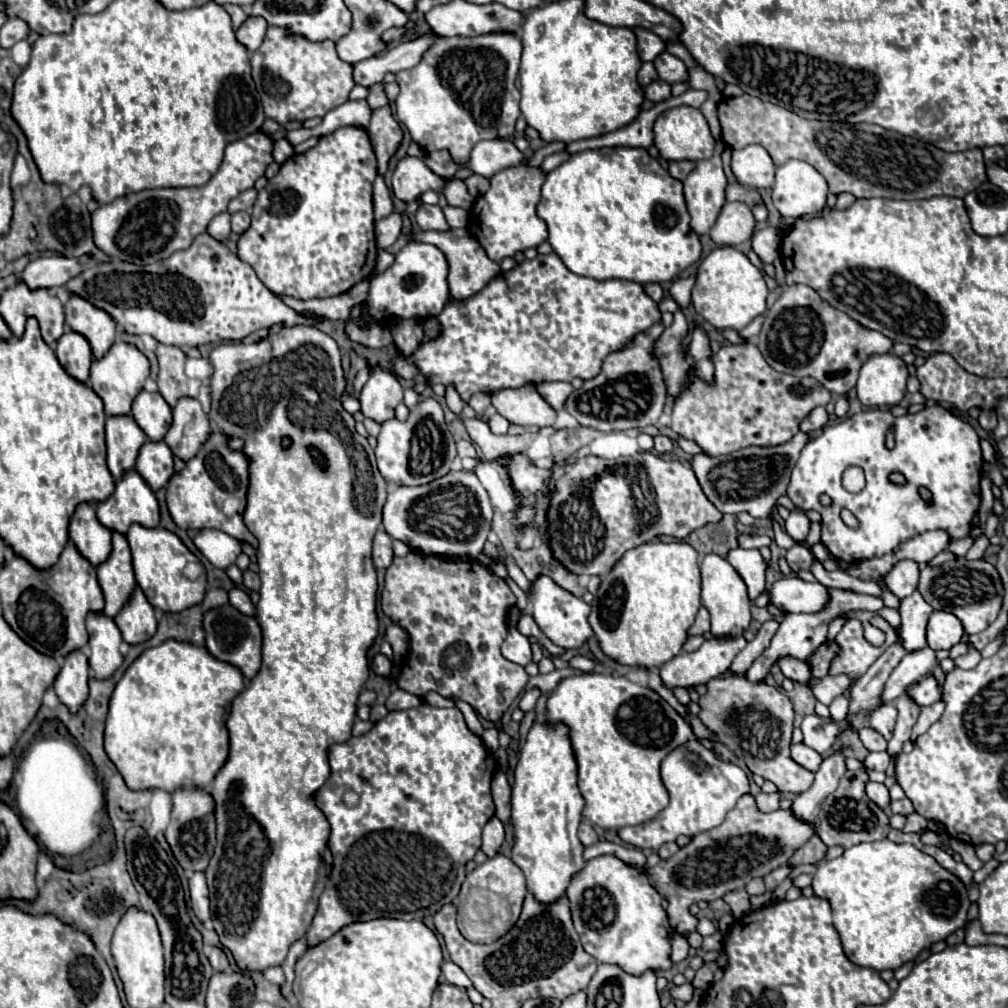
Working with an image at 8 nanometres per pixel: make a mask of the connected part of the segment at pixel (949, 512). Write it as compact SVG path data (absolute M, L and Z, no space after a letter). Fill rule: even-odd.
M930 405L914 415L902 417L894 417L886 409L872 409L844 421L828 423L816 439L808 441L792 469L786 493L798 509L816 509L822 515L822 543L830 555L838 561L856 563L882 557L902 541L932 529L944 529L950 541L968 537L972 519L980 509L982 465L978 433L970 423L944 407ZM890 429L894 429L896 439L892 451L884 445L884 437ZM848 467L860 467L866 475L866 487L860 493L850 493L842 487L842 475ZM892 471L906 477L904 487L888 481ZM918 487L930 489L934 505L922 501ZM820 495L828 495L832 505L824 507ZM842 509L854 511L860 521L858 529L844 525L840 519Z

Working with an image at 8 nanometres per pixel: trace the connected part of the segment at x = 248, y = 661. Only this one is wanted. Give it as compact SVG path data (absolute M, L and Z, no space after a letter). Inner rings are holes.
M224 605L218 609L212 609L204 615L204 631L206 631L206 649L224 663L234 665L242 671L246 679L252 679L260 669L260 649L262 649L262 629L256 623L254 617L242 615L240 611L234 611L234 607Z

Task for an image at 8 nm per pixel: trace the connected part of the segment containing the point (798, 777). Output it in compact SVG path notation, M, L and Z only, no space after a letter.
M724 675L708 683L708 693L700 697L700 707L702 711L698 717L702 723L716 733L718 741L734 751L736 757L744 759L754 775L772 781L782 793L800 795L812 787L814 775L802 771L802 767L790 759L794 711L790 699L782 691L766 683L750 683L740 675Z

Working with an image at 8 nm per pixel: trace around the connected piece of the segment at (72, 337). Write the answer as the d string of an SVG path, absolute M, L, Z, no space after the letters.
M66 331L62 339L58 339L56 343L56 357L70 377L74 377L80 383L88 381L90 365L92 365L92 351L90 351L88 341L82 335L74 331Z

